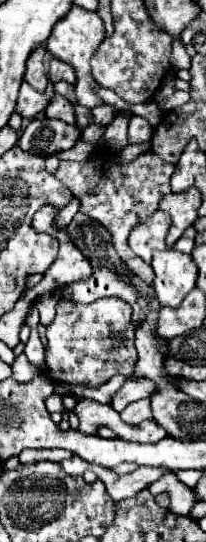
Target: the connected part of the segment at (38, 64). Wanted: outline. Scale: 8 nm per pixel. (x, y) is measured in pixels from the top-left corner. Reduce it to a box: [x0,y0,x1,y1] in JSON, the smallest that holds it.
[24,45,48,91]

